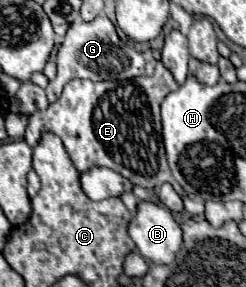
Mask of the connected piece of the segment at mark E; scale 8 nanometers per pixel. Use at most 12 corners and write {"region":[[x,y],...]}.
{"region":[[154,75],[72,79],[30,115],[78,171],[100,165],[138,187],[170,183],[160,103],[178,87]]}

